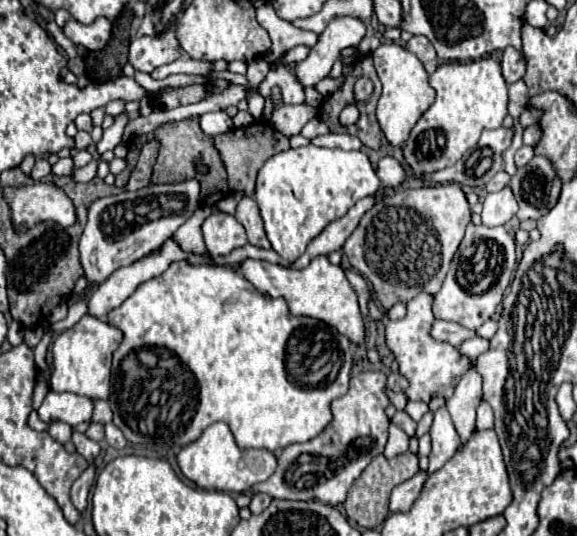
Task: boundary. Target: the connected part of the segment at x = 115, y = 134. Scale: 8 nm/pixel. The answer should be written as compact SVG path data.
M121 113L119 117L115 117L115 125L105 129L103 131L103 139L99 143L95 143L95 149L97 149L99 155L103 155L105 151L113 151L115 145L119 145L125 125L127 125L127 113Z

